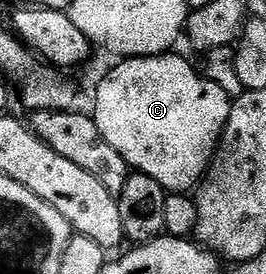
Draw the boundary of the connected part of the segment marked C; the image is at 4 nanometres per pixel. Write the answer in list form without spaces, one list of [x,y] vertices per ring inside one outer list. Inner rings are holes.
[[[173,56],[131,57],[117,63],[117,66],[102,79],[101,86],[97,89],[97,98],[93,101],[91,116],[93,122],[99,127],[99,135],[103,135],[103,139],[107,139],[107,143],[111,143],[111,147],[115,147],[115,151],[119,151],[119,155],[123,155],[123,159],[128,163],[130,170],[155,179],[155,183],[162,185],[169,193],[189,193],[208,174],[210,164],[217,152],[217,144],[221,142],[221,132],[224,131],[225,124],[229,118],[231,99],[227,95],[227,91],[223,91],[223,87],[218,87],[216,83],[211,83],[211,79],[207,79],[198,70],[196,73],[191,62],[184,61],[181,57]]]

